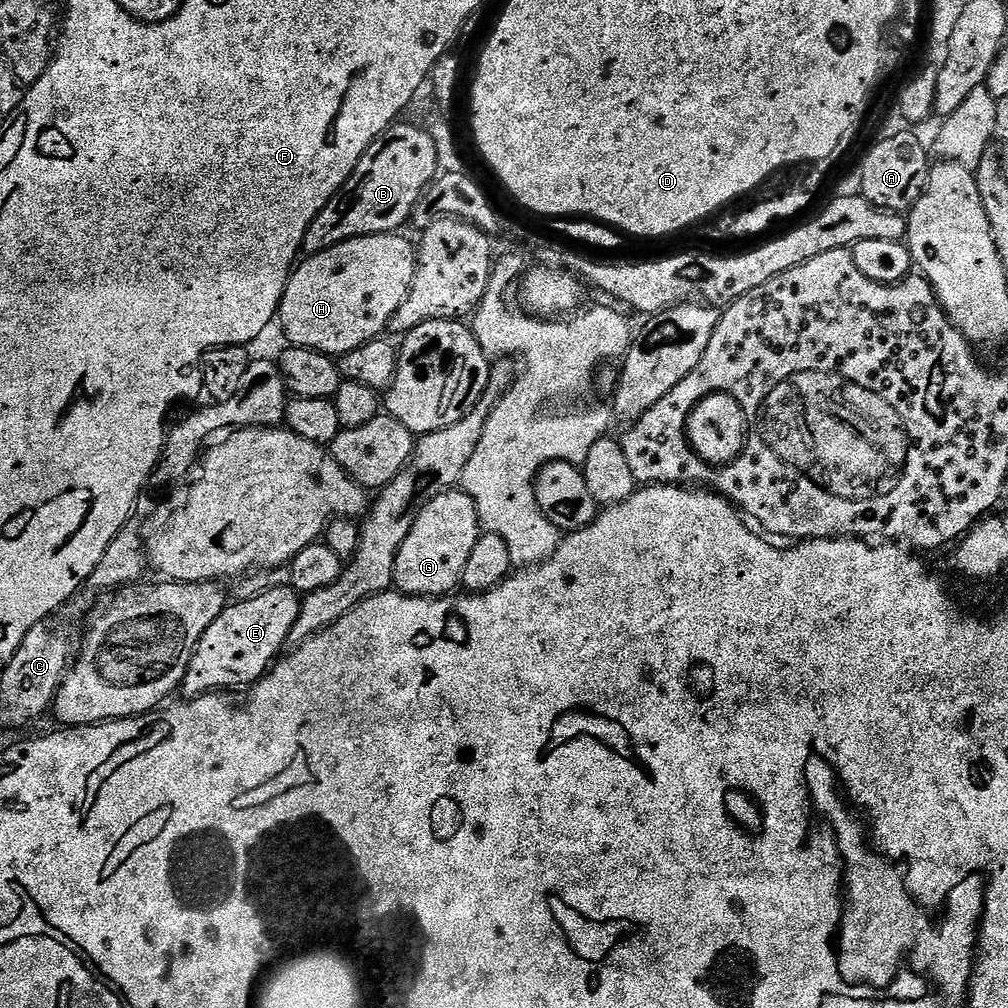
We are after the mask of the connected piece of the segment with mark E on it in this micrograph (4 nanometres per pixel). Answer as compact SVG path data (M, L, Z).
M283 587L268 588L249 600L229 603L224 612L214 618L210 630L202 634L190 658L182 685L185 697L195 698L228 690L224 688L247 689L271 669L277 657L285 651L288 635L294 630L294 622L298 622L300 613L301 597L296 589Z

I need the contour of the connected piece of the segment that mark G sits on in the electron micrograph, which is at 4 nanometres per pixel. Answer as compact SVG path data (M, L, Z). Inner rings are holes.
M449 490L438 494L421 508L416 516L394 566L392 579L395 591L406 596L447 596L461 587L466 562L473 553L475 543L482 535L478 510L472 499L462 490Z

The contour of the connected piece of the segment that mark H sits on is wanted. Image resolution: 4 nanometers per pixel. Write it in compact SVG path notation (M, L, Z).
M383 232L382 234L378 234L377 236L359 236L358 238L350 238L349 240L347 240L346 242L342 242L338 246L330 246L330 250L322 250L318 254L314 254L313 256L308 256L307 258L301 259L299 263L297 263L296 267L292 270L292 276L288 280L286 290L282 294L282 302L280 303L280 310L278 313L278 328L280 324L281 330L284 331L285 338L288 339L287 343L293 348L309 348L310 350L318 350L319 352L324 352L325 354L333 358L339 358L341 356L344 356L350 350L358 350L358 346L362 346L366 342L370 342L371 340L383 337L385 333L388 332L388 323L390 322L390 318L398 310L398 308L402 306L404 302L406 302L406 298L410 294L410 290L412 289L412 283L414 282L414 278L416 277L417 245L413 243L413 241L411 244L411 242L408 241L406 237L400 235L404 234L397 234L396 232Z

